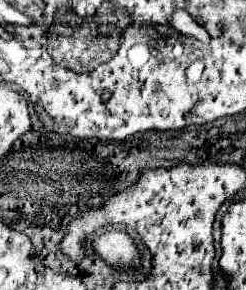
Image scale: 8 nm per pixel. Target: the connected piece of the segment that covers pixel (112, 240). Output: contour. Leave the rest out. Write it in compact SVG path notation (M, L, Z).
M107 231L93 241L93 249L111 265L119 267L139 265L139 251L127 233Z

